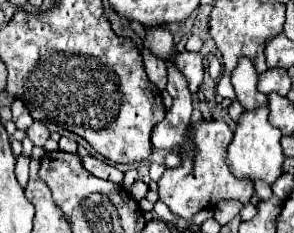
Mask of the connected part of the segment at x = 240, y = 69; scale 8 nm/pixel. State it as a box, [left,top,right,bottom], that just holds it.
[232,59,268,111]

